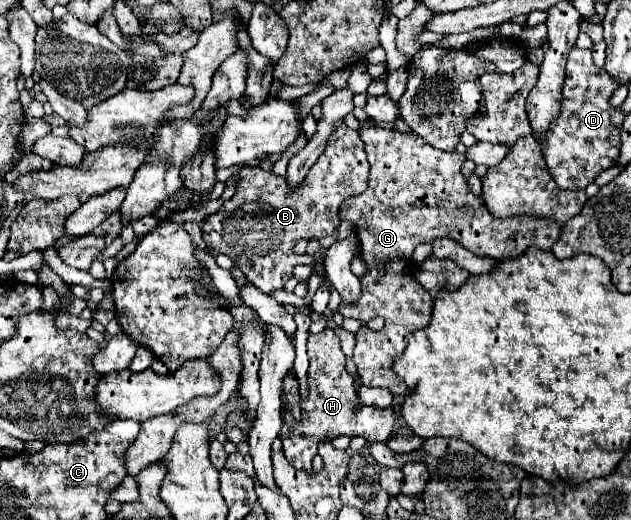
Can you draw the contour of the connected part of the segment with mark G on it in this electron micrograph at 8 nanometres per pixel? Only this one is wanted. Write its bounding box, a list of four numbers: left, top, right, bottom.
[338,126,560,396]

